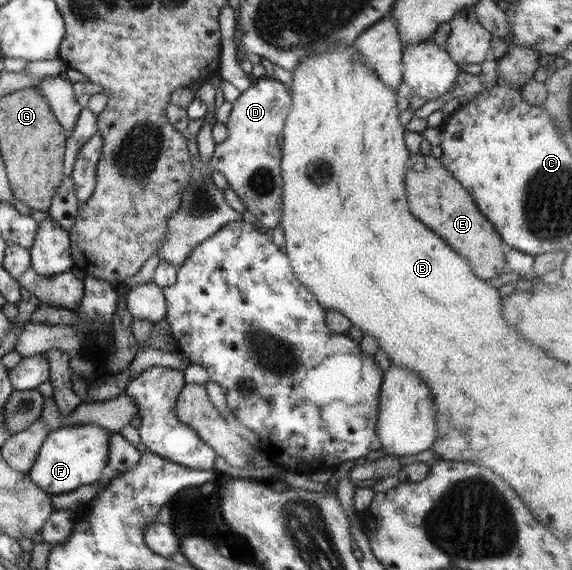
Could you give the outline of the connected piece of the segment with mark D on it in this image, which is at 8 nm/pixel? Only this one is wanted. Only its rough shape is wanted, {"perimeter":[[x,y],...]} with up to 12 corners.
{"perimeter":[[291,90],[241,92],[210,168],[271,232],[283,213],[278,138]]}

